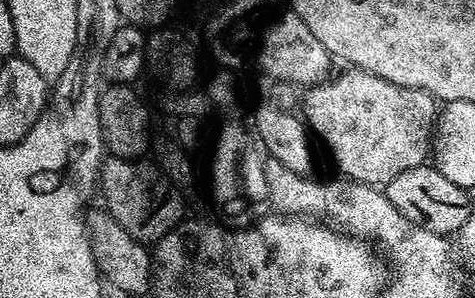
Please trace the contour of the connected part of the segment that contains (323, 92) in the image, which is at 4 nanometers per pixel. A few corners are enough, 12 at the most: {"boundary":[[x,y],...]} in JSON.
{"boundary":[[349,67],[302,96],[339,175],[383,186],[433,151],[438,101]]}

